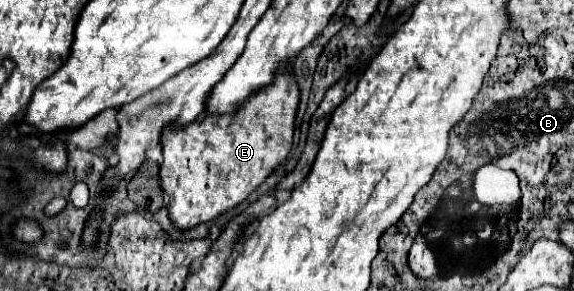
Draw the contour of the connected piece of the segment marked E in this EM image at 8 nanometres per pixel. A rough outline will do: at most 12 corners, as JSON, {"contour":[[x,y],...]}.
{"contour":[[283,66],[237,116],[165,128],[161,190],[181,232],[239,206],[287,158]]}

